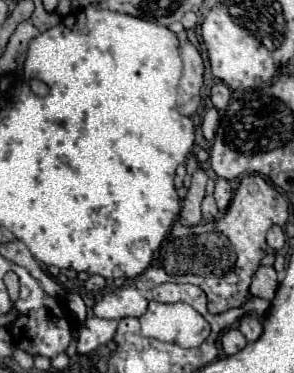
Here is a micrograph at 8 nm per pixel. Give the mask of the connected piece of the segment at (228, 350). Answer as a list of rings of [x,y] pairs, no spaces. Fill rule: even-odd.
[[[230,328],[228,332],[224,332],[220,342],[222,342],[224,354],[236,354],[238,350],[242,350],[246,346],[246,338],[242,336],[242,332],[238,328]]]

